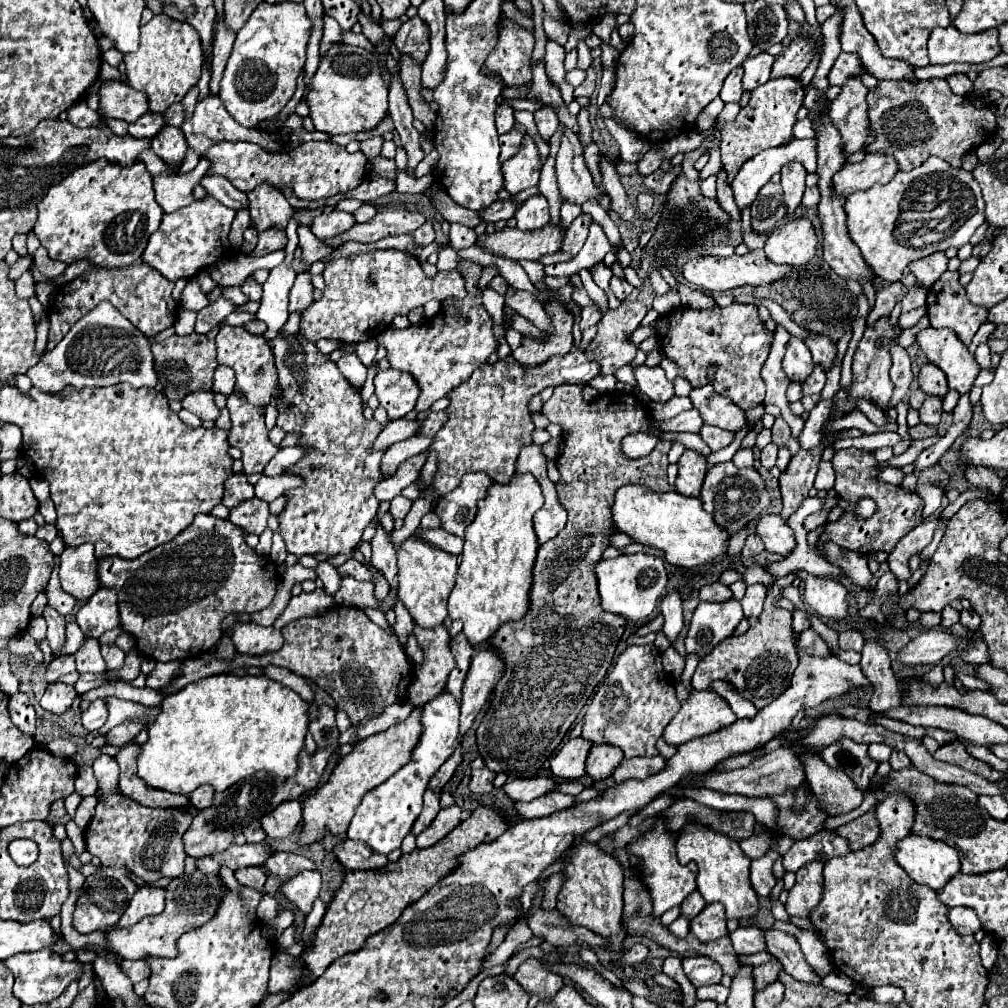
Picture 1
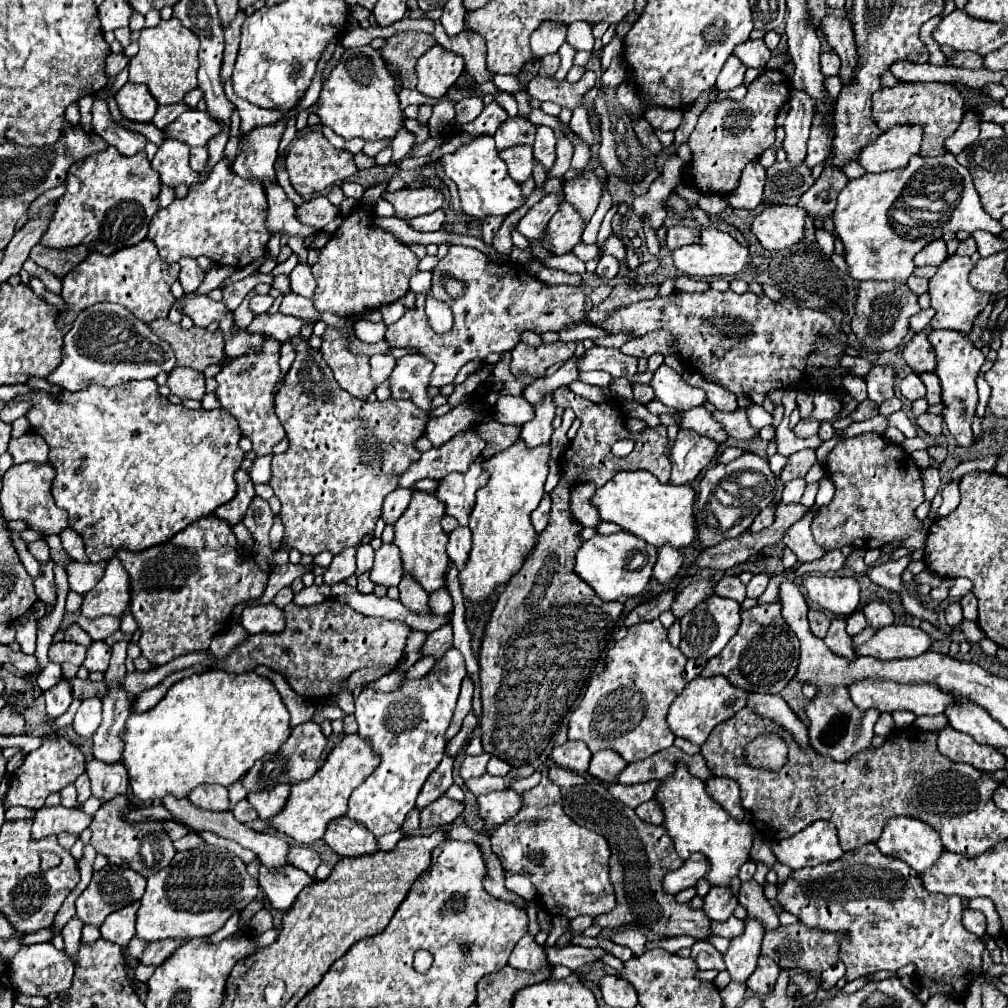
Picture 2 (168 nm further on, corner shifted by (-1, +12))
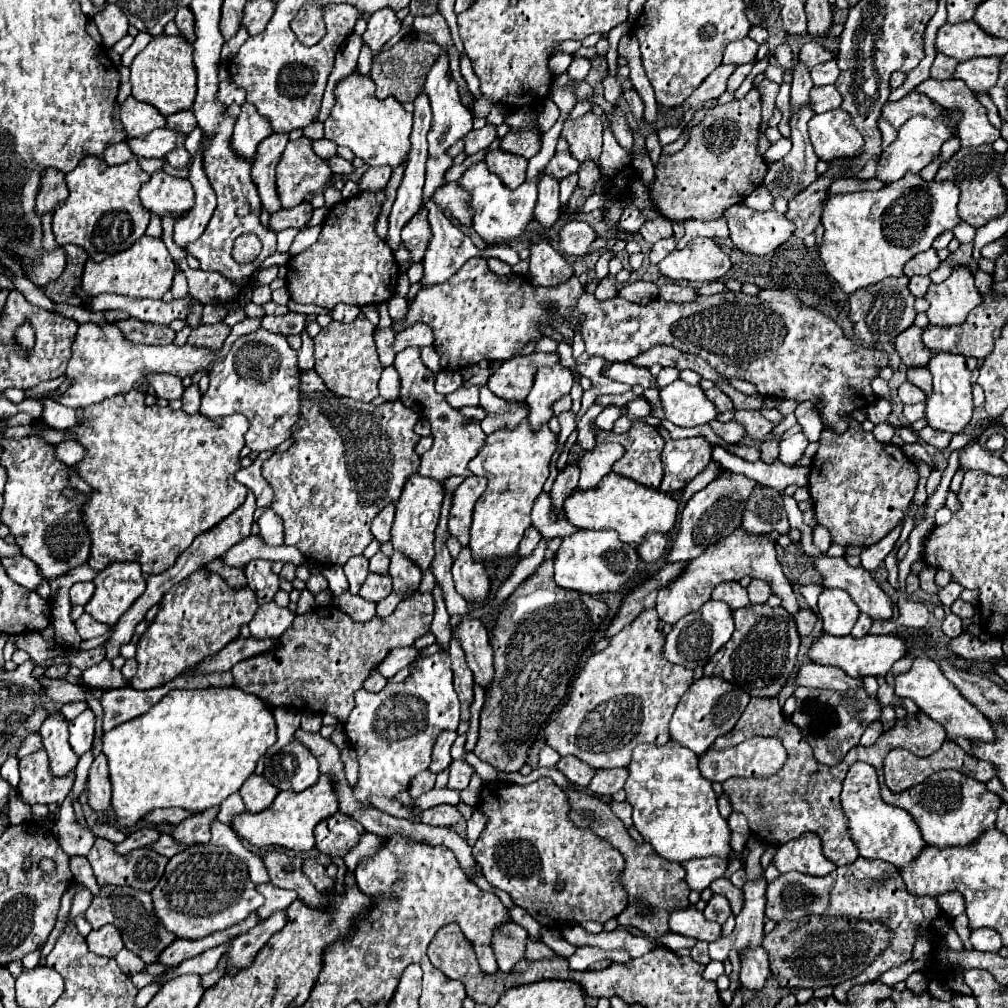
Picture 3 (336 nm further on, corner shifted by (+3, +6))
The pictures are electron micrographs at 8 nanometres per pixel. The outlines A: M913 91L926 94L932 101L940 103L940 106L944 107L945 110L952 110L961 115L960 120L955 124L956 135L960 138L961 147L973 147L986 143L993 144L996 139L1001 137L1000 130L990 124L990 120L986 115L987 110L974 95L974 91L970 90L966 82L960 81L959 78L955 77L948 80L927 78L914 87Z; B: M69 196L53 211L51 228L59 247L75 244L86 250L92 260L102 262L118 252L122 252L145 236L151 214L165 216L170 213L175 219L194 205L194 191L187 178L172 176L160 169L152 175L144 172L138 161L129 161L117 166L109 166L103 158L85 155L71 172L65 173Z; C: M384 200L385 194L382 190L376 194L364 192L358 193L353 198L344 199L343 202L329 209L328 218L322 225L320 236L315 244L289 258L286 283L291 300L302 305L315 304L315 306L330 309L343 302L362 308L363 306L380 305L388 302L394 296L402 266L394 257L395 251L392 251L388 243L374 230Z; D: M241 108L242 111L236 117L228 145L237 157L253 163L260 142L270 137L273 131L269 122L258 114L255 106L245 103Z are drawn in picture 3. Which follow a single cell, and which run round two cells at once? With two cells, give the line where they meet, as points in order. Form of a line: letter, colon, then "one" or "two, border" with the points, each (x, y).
A: one
B: two, border (151, 175), (149, 180), (138, 190), (141, 203), (151, 213)
C: one
D: one

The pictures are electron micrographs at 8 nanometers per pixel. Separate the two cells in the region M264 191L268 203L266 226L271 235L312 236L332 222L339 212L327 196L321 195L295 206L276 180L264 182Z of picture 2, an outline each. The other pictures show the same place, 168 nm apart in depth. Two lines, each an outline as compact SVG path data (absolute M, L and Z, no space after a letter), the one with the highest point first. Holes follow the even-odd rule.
M276 180L264 182L264 191L268 203L266 226L271 235L280 233L289 237L307 237L319 231L298 221L295 216L295 204L286 196L286 192Z
M315 196L295 206L295 216L302 224L314 229L322 229L338 215L339 208L327 196Z

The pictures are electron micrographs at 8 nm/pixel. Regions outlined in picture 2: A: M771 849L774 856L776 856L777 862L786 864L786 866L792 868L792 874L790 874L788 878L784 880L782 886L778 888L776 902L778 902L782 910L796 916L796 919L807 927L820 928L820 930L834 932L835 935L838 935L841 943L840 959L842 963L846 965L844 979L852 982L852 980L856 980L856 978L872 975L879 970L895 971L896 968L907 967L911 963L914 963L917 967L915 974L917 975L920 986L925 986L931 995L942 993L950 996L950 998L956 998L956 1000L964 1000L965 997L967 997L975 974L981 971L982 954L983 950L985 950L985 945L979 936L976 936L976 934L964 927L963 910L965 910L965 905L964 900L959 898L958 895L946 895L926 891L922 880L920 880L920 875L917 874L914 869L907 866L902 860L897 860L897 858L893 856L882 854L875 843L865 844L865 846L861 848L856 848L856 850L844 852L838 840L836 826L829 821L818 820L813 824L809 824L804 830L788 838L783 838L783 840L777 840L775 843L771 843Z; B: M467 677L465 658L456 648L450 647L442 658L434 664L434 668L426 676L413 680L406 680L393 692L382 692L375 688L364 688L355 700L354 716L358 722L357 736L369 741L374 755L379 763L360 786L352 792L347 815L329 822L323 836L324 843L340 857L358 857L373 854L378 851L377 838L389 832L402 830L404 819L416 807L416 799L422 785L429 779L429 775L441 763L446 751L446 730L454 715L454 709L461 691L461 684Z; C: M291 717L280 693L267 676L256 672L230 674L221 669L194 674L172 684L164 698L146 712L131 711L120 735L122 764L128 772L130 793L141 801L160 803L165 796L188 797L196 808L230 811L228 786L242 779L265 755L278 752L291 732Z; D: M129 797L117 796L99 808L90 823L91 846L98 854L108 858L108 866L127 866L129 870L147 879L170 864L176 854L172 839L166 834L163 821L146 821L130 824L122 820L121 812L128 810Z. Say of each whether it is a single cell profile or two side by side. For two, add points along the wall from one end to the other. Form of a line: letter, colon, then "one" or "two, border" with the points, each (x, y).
A: two, border (844, 852), (833, 861), (797, 867), (792, 870)
B: two, border (347, 815), (357, 820), (376, 839)
C: two, border (226, 789), (217, 783), (202, 783), (196, 786), (188, 796)
D: one

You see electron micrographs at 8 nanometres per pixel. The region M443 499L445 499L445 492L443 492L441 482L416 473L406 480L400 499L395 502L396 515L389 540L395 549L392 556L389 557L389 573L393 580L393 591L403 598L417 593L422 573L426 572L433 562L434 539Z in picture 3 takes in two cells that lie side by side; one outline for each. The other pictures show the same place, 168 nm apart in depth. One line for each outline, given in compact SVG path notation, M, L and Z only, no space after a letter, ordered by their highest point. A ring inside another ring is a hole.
M416 473L406 480L400 499L395 502L396 515L394 523L392 523L389 542L396 551L412 561L422 572L426 572L430 568L434 559L434 539L443 499L445 499L445 492L443 492L441 482Z
M395 549L389 560L389 573L393 580L393 591L403 598L417 593L423 575L418 566L415 566L412 561L403 557Z

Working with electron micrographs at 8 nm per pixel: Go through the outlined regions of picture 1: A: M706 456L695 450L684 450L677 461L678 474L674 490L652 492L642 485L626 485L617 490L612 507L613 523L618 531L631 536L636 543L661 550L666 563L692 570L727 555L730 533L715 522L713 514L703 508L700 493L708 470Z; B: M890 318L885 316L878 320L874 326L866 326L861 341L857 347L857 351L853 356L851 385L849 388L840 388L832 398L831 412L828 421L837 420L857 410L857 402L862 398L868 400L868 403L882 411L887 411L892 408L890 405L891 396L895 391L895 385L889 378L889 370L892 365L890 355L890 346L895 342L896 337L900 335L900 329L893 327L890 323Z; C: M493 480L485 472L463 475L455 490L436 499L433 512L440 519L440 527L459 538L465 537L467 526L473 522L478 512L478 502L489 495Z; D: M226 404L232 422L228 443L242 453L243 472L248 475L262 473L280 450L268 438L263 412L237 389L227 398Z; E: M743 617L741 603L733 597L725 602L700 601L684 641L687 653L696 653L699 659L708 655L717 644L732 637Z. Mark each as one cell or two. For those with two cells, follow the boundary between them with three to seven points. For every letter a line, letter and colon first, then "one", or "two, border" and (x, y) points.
A: two, border (674, 490), (684, 495), (699, 497)
B: one
C: one
D: one
E: one

